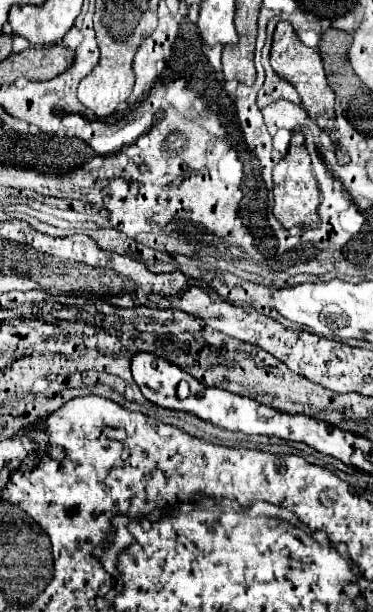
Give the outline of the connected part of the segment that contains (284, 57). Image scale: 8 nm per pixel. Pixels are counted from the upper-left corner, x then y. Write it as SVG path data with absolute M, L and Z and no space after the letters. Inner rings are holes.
M279 22L277 28L275 28L273 46L271 46L271 68L299 92L303 108L307 110L309 118L321 130L329 130L333 126L333 122L335 122L335 112L333 112L335 92L327 84L323 62L321 62L321 54L315 48L305 46L297 38L297 34L295 34L295 30L293 30L293 26L289 22Z

